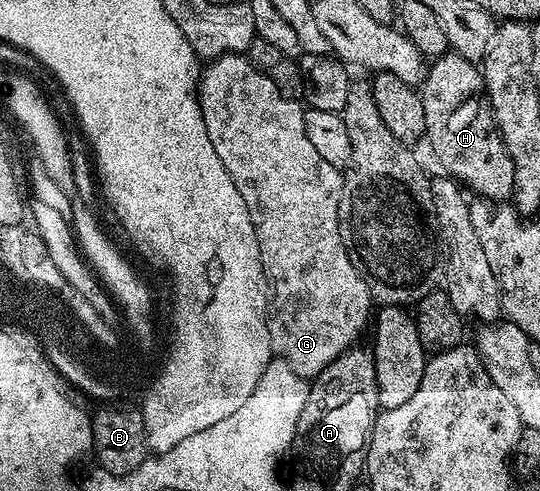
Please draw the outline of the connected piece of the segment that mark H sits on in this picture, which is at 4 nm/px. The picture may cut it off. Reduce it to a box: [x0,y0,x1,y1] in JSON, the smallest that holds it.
[421,53,513,200]

